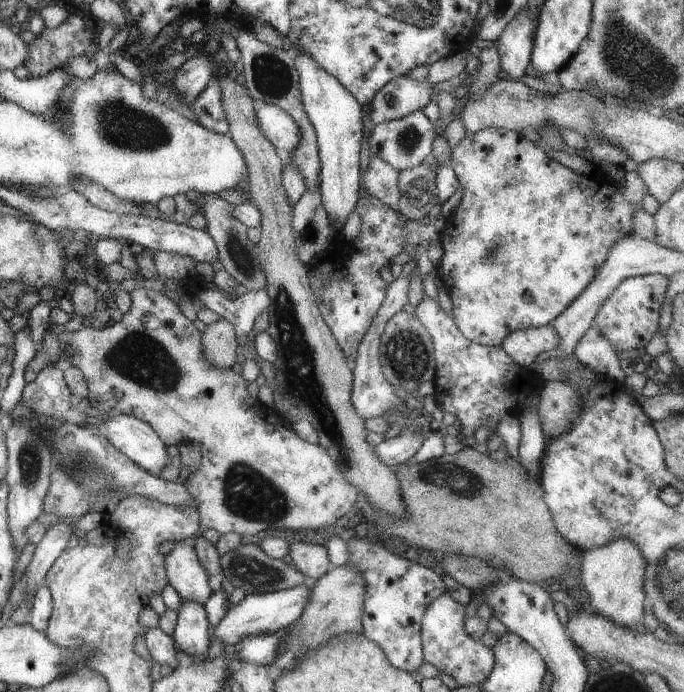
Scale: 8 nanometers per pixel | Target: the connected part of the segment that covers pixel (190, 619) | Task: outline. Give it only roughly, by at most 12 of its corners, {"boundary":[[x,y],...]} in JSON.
{"boundary":[[180,600],[172,639],[187,656],[207,656],[201,604]]}

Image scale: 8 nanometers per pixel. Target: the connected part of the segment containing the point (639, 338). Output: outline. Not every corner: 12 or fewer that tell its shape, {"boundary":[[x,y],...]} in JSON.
{"boundary":[[666,276],[623,278],[592,325],[615,351],[657,330]]}

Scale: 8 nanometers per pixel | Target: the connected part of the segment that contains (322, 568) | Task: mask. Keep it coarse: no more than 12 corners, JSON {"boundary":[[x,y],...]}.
{"boundary":[[291,542],[287,560],[312,583],[330,569],[325,547]]}

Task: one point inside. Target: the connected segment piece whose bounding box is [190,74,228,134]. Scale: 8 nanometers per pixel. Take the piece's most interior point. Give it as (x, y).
(206, 108)

